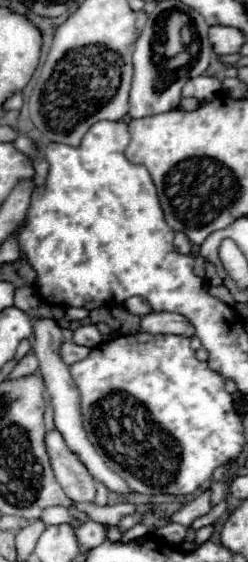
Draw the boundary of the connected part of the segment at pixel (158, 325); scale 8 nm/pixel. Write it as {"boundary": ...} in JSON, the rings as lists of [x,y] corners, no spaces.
{"boundary":[[[150,311],[148,315],[142,317],[140,327],[142,331],[148,331],[148,333],[174,333],[184,337],[194,335],[194,327],[186,317],[178,313],[168,313],[168,311]]]}

